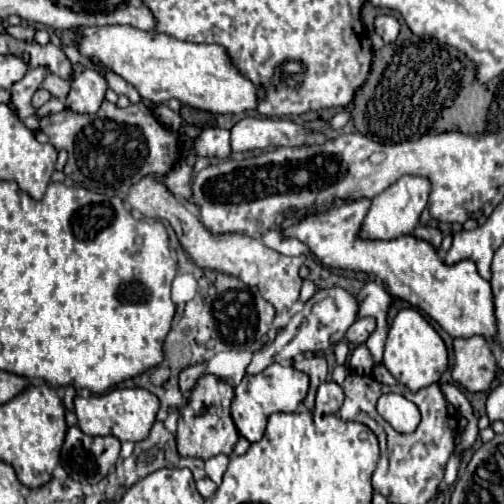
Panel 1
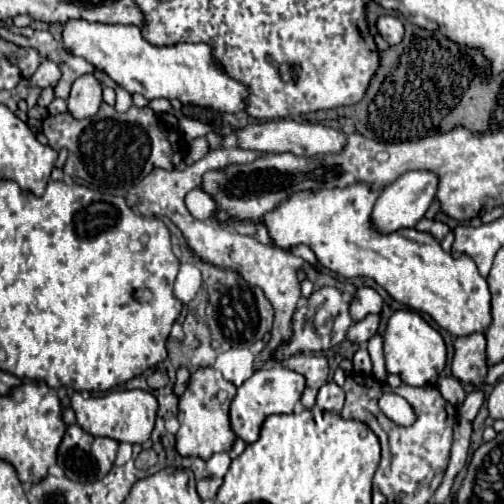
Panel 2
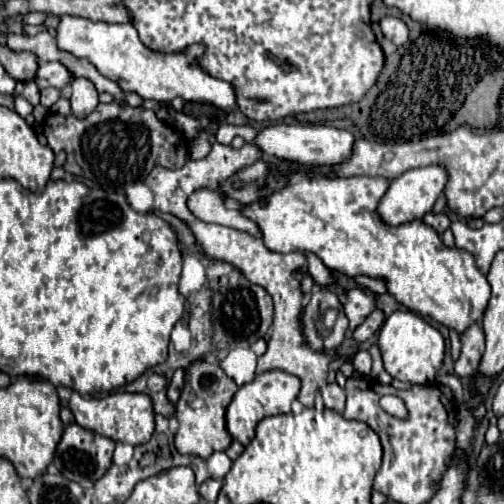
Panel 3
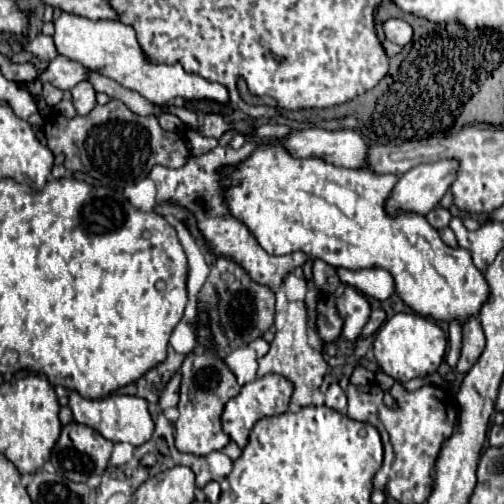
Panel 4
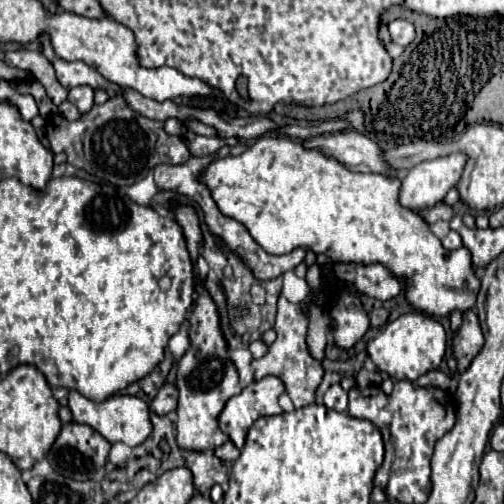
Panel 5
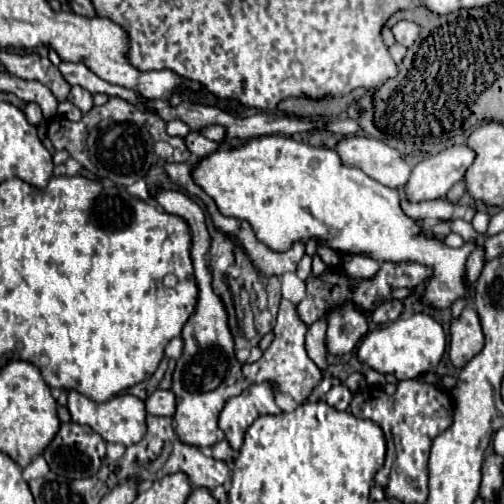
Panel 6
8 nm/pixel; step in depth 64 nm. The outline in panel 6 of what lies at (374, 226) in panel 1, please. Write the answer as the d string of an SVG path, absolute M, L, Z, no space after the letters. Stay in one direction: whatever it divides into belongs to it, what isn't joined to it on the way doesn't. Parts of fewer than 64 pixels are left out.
M460 144L418 162L412 168L408 184L404 186L406 198L410 202L444 198L446 192L464 178L472 160L474 152L468 146Z

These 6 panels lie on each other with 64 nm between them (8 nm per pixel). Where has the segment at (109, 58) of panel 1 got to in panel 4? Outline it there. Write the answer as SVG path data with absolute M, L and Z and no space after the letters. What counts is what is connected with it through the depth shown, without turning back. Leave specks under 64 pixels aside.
M62 14L58 20L54 20L54 26L56 26L54 42L56 42L58 54L84 64L90 70L98 70L100 74L116 80L128 90L136 90L148 102L164 104L174 100L176 96L182 96L184 100L214 100L220 104L226 104L230 100L228 88L224 88L218 82L210 82L198 74L186 72L180 62L176 64L150 62L142 52L132 26L126 26L122 22L112 22L112 20L92 22L88 18L74 16L74 14Z

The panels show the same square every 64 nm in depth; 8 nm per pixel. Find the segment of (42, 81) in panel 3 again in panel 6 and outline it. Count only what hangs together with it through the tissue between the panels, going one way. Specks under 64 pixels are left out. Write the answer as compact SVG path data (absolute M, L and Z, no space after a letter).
M60 62L60 74L64 76L64 80L68 80L70 86L82 86L86 88L88 92L92 94L98 94L98 92L104 92L108 96L118 96L118 98L124 98L128 100L130 104L140 104L144 102L144 98L134 92L134 90L128 90L124 86L116 86L116 84L108 84L106 80L100 80L86 64L68 64L68 62Z

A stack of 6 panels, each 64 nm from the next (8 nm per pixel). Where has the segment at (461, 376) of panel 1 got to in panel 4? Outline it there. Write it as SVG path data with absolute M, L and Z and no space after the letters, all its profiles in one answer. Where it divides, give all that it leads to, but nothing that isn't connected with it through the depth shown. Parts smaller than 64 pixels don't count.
M470 318L468 322L464 322L462 342L464 342L464 346L462 346L460 360L456 364L456 372L466 374L480 358L480 352L484 352L484 332L482 332L478 318Z

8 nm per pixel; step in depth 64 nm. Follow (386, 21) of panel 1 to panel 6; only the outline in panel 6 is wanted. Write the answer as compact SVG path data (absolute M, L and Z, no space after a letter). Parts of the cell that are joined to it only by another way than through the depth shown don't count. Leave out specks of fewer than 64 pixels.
M400 20L400 22L396 22L392 26L392 34L394 34L396 42L402 44L402 46L406 46L406 48L416 42L418 32L420 32L420 28L414 22L408 22L408 20Z

